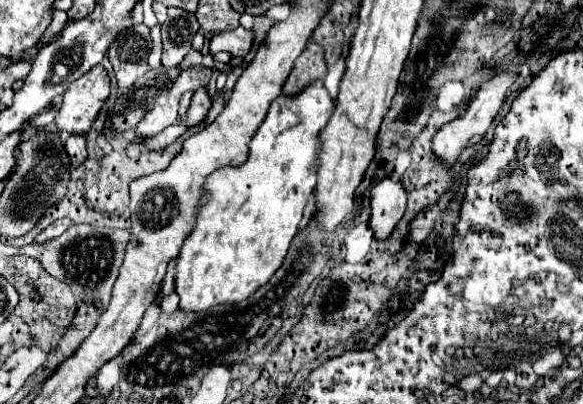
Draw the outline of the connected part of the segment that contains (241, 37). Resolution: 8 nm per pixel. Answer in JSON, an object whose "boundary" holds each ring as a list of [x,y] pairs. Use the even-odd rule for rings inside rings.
{"boundary":[[[237,27],[229,33],[219,33],[219,37],[213,37],[213,41],[209,43],[209,49],[213,55],[219,51],[227,51],[233,57],[245,57],[253,47],[253,39],[255,39],[253,31]]]}

